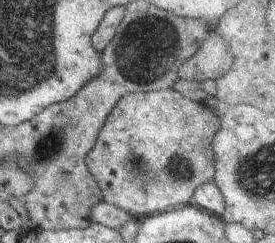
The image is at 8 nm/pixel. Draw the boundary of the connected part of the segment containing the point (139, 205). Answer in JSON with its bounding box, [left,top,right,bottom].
[86,88,219,219]

